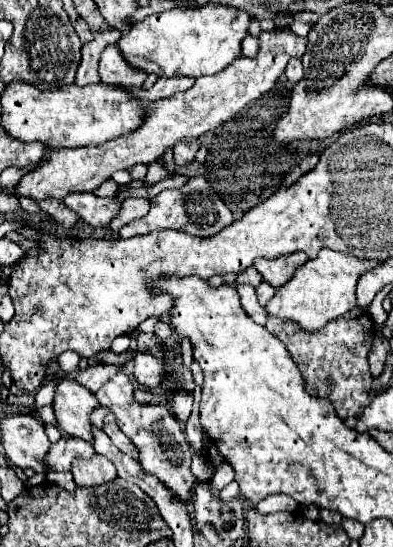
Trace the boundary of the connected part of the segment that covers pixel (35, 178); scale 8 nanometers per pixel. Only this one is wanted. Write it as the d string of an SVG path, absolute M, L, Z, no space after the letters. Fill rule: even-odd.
M289 28L261 32L257 56L235 58L235 62L231 62L231 66L227 66L219 74L197 78L193 88L189 88L187 92L179 92L165 100L153 102L145 112L143 124L125 136L109 140L101 146L53 152L49 162L27 172L19 180L17 192L21 196L35 200L45 198L63 200L63 194L69 192L93 192L105 180L109 180L117 170L127 170L135 164L151 164L165 150L173 148L179 140L193 140L209 130L219 128L223 122L233 118L243 106L267 94L285 72L289 58L301 60L305 50L307 50L307 38L299 38Z

